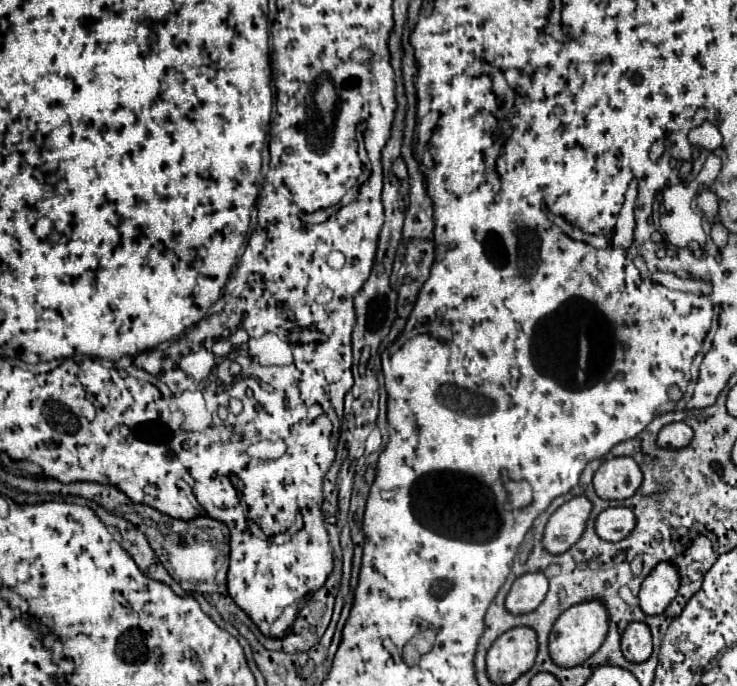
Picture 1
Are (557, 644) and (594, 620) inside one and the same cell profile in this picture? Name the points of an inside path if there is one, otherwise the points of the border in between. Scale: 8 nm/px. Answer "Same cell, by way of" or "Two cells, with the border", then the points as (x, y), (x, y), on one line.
Same cell, by way of (576, 633)

